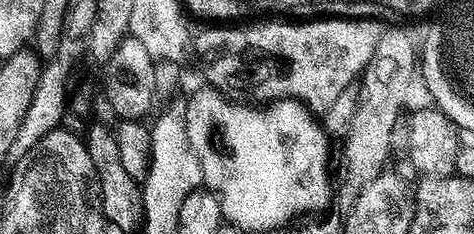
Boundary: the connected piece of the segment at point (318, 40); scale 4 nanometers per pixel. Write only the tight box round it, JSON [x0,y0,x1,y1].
[203,17,385,113]

